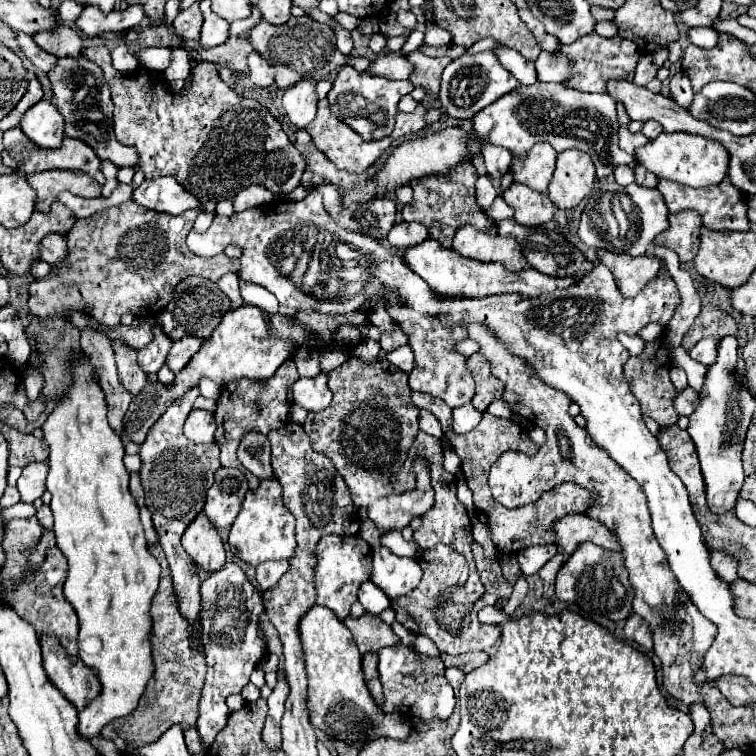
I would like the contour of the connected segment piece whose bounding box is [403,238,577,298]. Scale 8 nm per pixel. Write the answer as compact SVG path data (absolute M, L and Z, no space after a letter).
M427 238L423 244L415 244L411 248L405 248L403 260L407 266L419 274L437 294L441 296L473 296L473 298L483 298L489 294L501 294L501 292L519 292L525 298L537 298L547 292L555 292L557 288L567 288L571 286L577 278L553 278L545 276L541 272L535 272L533 268L521 270L521 272L507 272L501 264L485 264L479 260L463 258L457 254L453 248L443 248L439 242Z

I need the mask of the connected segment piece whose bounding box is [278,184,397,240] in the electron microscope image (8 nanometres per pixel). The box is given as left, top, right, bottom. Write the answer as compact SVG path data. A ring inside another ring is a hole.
M321 184L315 188L306 190L299 185L292 192L278 198L282 201L300 201L306 198L311 192L319 192L325 202L325 210L333 216L333 220L341 228L351 228L353 232L363 232L365 236L371 236L373 240L381 240L387 236L387 232L395 224L395 212L397 204L389 198L377 198L369 204L351 204L349 208L339 208L337 188L331 184Z

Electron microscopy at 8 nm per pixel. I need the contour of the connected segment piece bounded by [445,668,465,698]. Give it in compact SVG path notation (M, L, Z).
M447 668L445 670L445 676L447 676L447 682L455 688L455 695L458 698L458 692L459 692L459 684L461 684L461 680L465 678L465 674L461 672L461 670L457 670L457 668Z

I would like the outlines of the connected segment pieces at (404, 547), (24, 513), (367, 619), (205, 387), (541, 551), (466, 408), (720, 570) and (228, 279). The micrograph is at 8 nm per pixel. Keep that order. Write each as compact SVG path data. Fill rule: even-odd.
M392 531L381 536L382 546L388 548L397 556L416 557L421 553L419 545L415 544L413 540L405 541L399 531Z
M17 502L15 506L3 510L3 518L9 522L13 518L27 518L27 516L33 516L35 514L35 508L33 504L25 504L25 502Z
M365 614L361 618L347 616L343 624L351 630L361 654L369 652L369 644L377 644L377 648L399 644L397 634L379 616L371 616L371 614Z
M202 378L198 387L201 389L201 395L209 399L218 399L221 394L221 388L208 378Z
M539 544L539 546L531 546L531 548L525 548L523 552L519 552L517 556L517 562L521 566L521 572L523 574L535 574L547 560L551 560L555 556L555 548L549 546L549 544Z
M467 402L467 404L453 410L453 430L457 434L465 434L465 432L469 432L471 428L475 428L479 424L481 416L483 414L477 408L473 408L471 402Z
M711 552L711 566L713 566L715 574L727 584L731 584L737 578L737 562L729 554Z
M225 274L217 284L227 294L227 298L231 300L231 308L239 308L245 304L241 294L239 294L239 276L237 274Z

